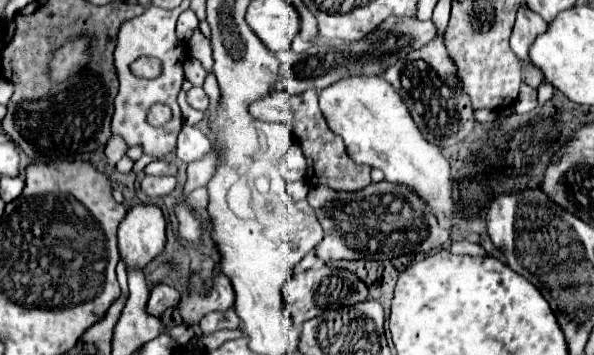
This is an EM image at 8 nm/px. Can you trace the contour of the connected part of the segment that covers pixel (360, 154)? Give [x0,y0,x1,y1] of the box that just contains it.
[320,76,458,218]

